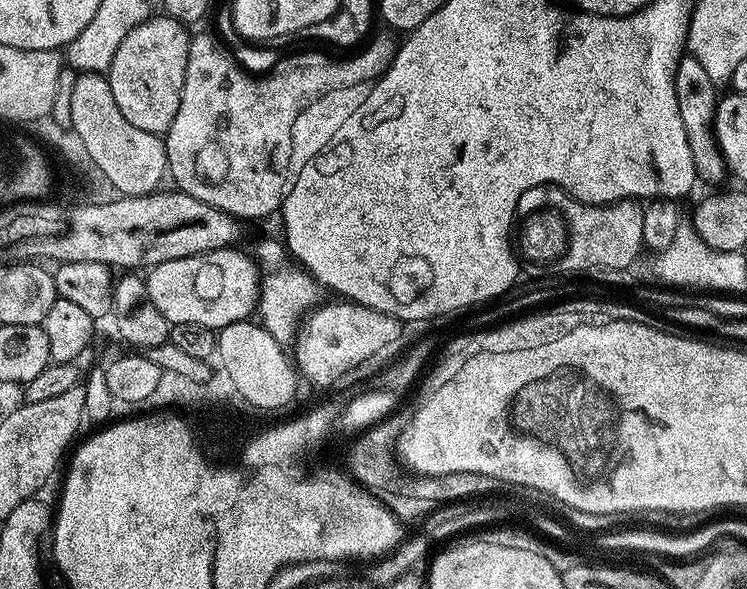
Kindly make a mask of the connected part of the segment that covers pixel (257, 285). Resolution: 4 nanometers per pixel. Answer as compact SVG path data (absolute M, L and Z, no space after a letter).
M219 248L155 265L146 276L147 303L153 304L169 325L194 322L194 326L219 330L231 323L247 321L260 303L262 272L256 269L257 261L251 255L248 257L238 249Z

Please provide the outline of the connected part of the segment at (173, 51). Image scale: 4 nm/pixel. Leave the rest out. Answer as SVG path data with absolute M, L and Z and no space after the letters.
M163 14L149 15L122 38L122 46L118 46L106 75L110 94L114 94L114 102L118 102L118 110L122 110L122 118L126 118L130 126L157 134L167 133L182 98L189 39L190 32L185 25Z

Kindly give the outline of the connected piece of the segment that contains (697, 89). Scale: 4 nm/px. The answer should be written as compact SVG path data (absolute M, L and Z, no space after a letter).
M685 54L678 62L674 78L674 90L678 98L678 114L682 114L682 126L686 130L686 142L694 160L694 170L701 181L716 184L726 176L724 156L720 152L720 143L716 141L716 105L718 103L718 84L706 74L705 67L693 56Z

